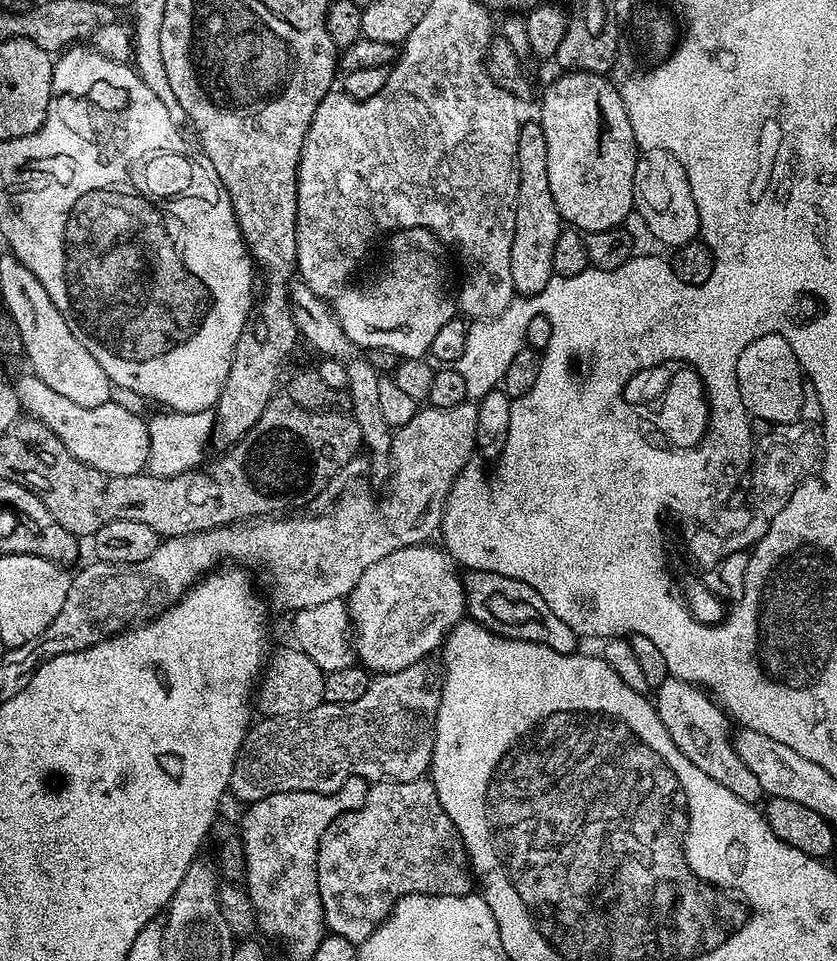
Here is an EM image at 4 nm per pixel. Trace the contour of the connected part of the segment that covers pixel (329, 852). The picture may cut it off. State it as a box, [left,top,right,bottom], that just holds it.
[316,779,474,945]

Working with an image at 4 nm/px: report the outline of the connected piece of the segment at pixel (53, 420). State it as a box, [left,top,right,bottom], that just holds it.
[14,374,150,476]

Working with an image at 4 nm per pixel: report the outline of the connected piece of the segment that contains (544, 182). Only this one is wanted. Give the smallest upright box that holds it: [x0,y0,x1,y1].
[510,122,562,297]

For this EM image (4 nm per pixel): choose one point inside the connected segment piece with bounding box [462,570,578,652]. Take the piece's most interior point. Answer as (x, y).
(509, 608)

